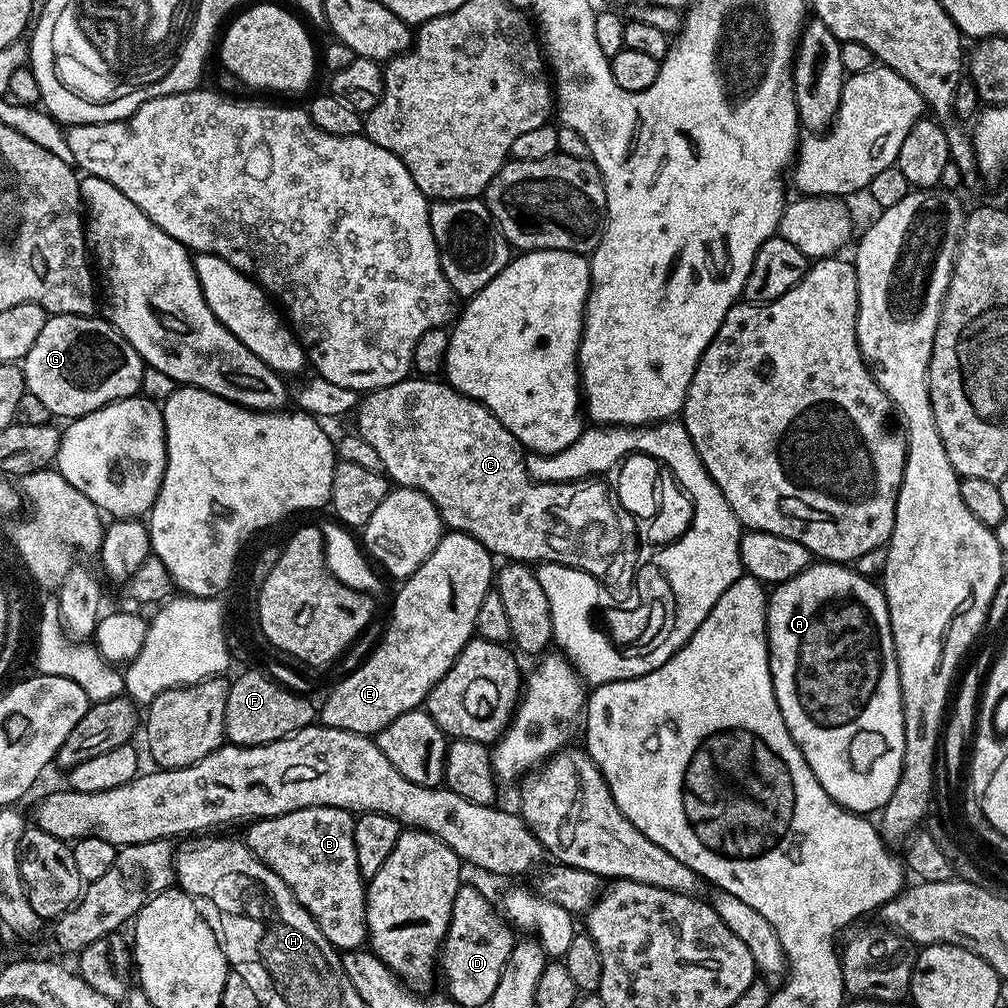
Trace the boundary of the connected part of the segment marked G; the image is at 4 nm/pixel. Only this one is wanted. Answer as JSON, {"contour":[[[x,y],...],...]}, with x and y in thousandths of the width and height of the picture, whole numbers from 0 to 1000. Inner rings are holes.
{"contour":[[[98,313],[48,313],[42,331],[24,352],[22,368],[27,389],[34,391],[53,414],[84,413],[101,403],[111,401],[140,388],[143,356],[123,338],[122,331]]]}

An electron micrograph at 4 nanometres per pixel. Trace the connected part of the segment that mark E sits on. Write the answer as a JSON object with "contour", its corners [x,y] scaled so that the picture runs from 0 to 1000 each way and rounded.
{"contour":[[[441,527],[437,533],[435,542],[427,550],[427,554],[423,554],[423,558],[419,558],[419,562],[415,562],[415,565],[404,575],[396,580],[397,588],[393,591],[393,596],[389,599],[389,616],[385,619],[385,624],[381,627],[381,632],[377,635],[373,647],[369,647],[365,651],[365,656],[358,663],[353,663],[325,691],[321,694],[321,699],[316,699],[315,714],[320,721],[334,722],[335,724],[347,724],[351,728],[359,728],[360,730],[372,731],[373,727],[378,726],[383,720],[387,720],[387,716],[391,716],[391,712],[395,712],[404,706],[414,705],[424,695],[427,685],[436,675],[442,669],[442,665],[446,665],[446,661],[450,661],[450,657],[454,653],[454,649],[469,634],[472,625],[472,614],[474,613],[474,601],[478,601],[478,593],[482,593],[482,589],[490,579],[490,553],[488,549],[483,548],[478,542],[478,538],[474,538],[466,530],[461,528]]]}

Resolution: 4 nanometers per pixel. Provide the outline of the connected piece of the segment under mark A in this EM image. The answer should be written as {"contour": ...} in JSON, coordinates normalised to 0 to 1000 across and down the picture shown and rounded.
{"contour":[[[807,558],[803,563],[796,565],[796,569],[769,580],[762,591],[762,660],[772,704],[776,704],[780,724],[784,724],[784,732],[788,732],[792,744],[796,744],[796,748],[800,752],[808,772],[812,772],[815,784],[819,784],[819,788],[823,788],[823,792],[827,796],[831,796],[834,802],[841,802],[845,806],[854,808],[872,807],[876,803],[877,797],[883,792],[883,788],[887,788],[887,784],[891,780],[899,740],[895,685],[891,673],[891,653],[887,641],[887,629],[883,621],[881,594],[877,591],[876,582],[868,574],[851,569],[848,563],[828,558]]]}

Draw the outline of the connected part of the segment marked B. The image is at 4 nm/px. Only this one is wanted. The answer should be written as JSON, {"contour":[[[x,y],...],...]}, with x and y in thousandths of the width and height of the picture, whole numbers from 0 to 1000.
{"contour":[[[301,802],[247,816],[244,836],[296,891],[315,923],[338,945],[357,942],[365,932],[363,870],[355,863],[350,807],[341,802]]]}

